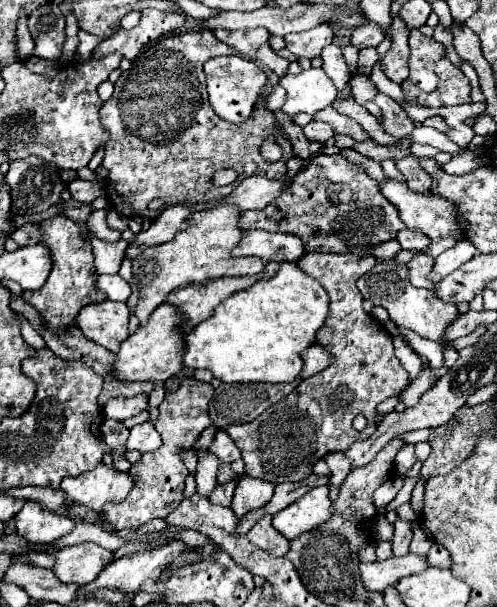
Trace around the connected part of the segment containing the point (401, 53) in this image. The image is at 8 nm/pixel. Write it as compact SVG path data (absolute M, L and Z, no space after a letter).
M400 17L392 19L390 29L392 29L392 47L380 63L382 63L382 69L388 75L388 79L402 83L408 77L408 57L410 57L408 33L410 31L406 29L406 25Z

